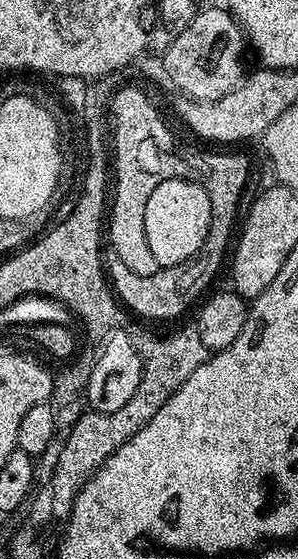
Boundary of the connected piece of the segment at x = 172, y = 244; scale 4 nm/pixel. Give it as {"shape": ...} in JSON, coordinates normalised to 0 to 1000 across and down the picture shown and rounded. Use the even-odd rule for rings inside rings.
{"shape":[[[587,317],[523,331],[483,372],[483,417],[497,417],[497,438],[534,478],[574,478],[631,467],[691,436],[698,424],[711,395],[701,347],[648,318],[611,318]]]}

